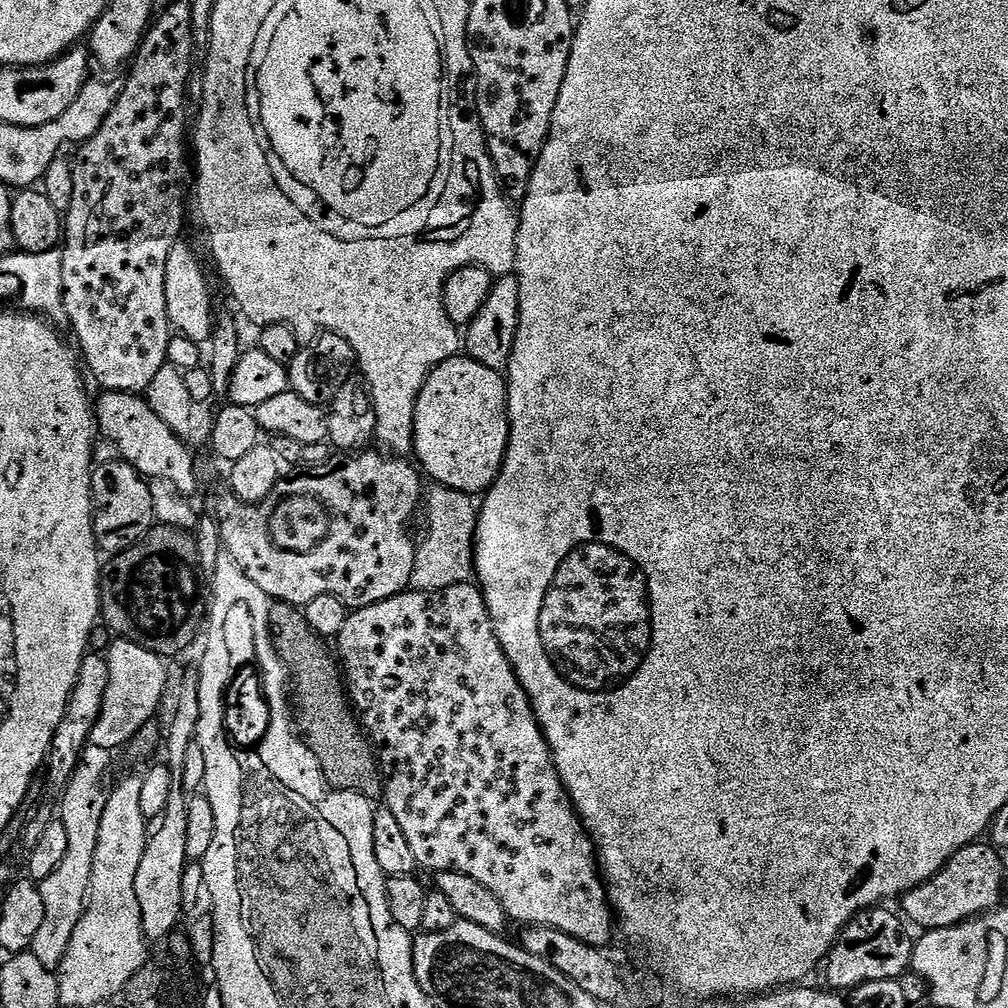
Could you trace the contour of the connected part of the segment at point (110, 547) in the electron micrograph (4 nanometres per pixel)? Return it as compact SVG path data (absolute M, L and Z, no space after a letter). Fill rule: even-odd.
M113 458L105 464L95 465L92 473L92 525L96 546L101 553L124 552L154 527L156 515L148 485L149 481L125 460Z

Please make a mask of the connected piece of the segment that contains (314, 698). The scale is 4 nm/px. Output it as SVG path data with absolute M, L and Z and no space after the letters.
M273 603L268 629L272 645L288 670L294 689L295 727L320 763L329 788L338 792L357 792L373 802L383 801L386 780L377 753L358 719L342 679L341 665L334 659L329 641L312 629L303 611L294 604Z

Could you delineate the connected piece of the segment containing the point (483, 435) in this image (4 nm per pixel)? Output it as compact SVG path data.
M457 354L439 364L428 375L416 399L412 439L414 456L420 459L419 467L427 479L429 476L430 479L436 480L432 482L439 487L465 492L473 498L487 493L500 476L504 455L508 449L509 434L508 385L501 373L490 370L490 366L482 366L482 362L467 354Z

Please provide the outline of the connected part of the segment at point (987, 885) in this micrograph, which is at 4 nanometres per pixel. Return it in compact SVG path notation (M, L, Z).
M991 843L968 844L958 854L954 854L942 866L934 878L922 886L903 893L903 915L920 927L920 930L949 928L961 924L963 920L974 920L985 912L1001 907L1004 896L1004 860Z

